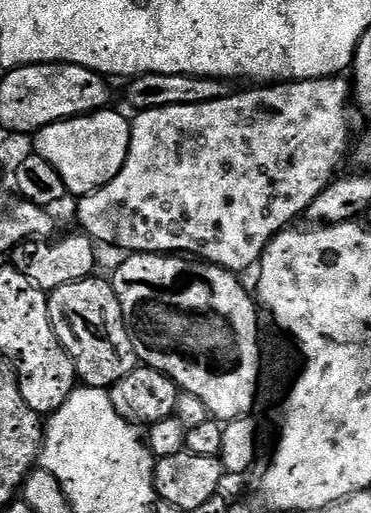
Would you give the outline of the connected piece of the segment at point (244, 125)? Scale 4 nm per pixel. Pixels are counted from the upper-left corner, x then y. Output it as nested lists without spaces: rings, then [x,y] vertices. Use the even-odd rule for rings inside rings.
[[[330,77],[327,79],[299,79],[296,81],[277,81],[272,85],[257,85],[254,91],[241,91],[220,99],[219,101],[207,101],[203,105],[171,105],[163,109],[151,109],[150,111],[142,111],[134,118],[131,123],[131,141],[129,142],[129,152],[127,153],[127,161],[123,165],[123,169],[119,169],[119,173],[107,185],[103,185],[98,191],[93,191],[89,195],[82,195],[76,200],[77,203],[77,219],[81,222],[80,230],[93,238],[98,244],[110,243],[113,247],[122,247],[125,253],[184,253],[189,257],[200,257],[204,262],[213,263],[217,267],[225,267],[228,271],[234,273],[242,273],[248,267],[256,268],[261,262],[261,255],[267,249],[267,245],[279,232],[286,230],[290,226],[292,219],[297,219],[306,214],[311,205],[311,201],[315,201],[315,197],[319,197],[319,193],[323,193],[323,189],[327,189],[338,174],[337,166],[341,163],[341,158],[345,154],[350,154],[351,139],[349,143],[349,103],[351,107],[351,83],[345,77]]]

